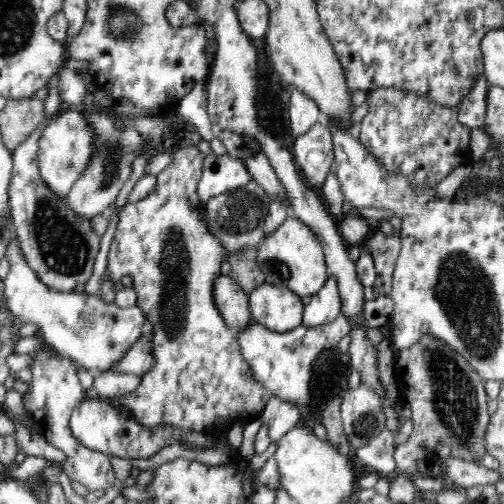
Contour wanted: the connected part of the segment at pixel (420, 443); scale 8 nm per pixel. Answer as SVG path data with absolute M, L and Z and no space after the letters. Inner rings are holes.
M424 334L416 344L404 351L395 351L394 366L395 376L400 384L401 400L410 405L413 421L413 431L407 442L395 448L394 459L397 463L397 470L404 473L404 471L416 470L418 462L438 461L435 449L438 441L450 446L452 449L450 456L453 458L480 465L476 460L488 454L485 449L485 434L491 415L486 405L488 397L484 390L485 381L476 372L476 369L444 341L436 340L429 334Z

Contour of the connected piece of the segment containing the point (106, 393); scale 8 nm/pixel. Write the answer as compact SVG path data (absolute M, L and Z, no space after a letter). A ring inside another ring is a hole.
M112 370L98 374L93 380L93 388L101 398L112 399L126 396L140 386L141 377Z

